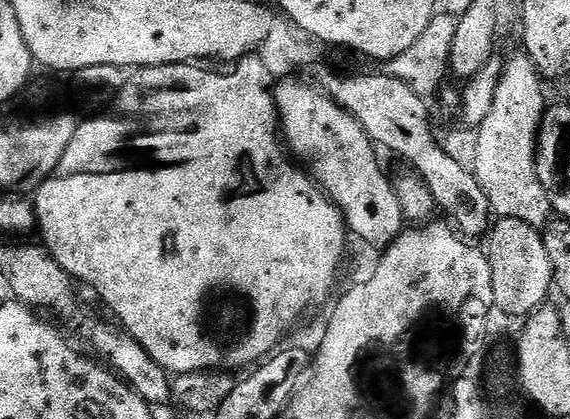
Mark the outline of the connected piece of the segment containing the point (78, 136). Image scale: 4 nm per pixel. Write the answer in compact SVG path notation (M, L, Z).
M259 52L246 53L239 61L236 62L235 73L213 73L210 69L194 69L193 64L183 63L181 65L147 65L139 68L133 74L134 78L127 80L123 84L122 89L118 92L118 96L114 98L109 106L110 113L103 112L101 115L94 115L91 121L86 121L75 128L72 135L72 143L68 143L68 151L64 151L64 155L60 159L60 163L54 168L54 172L37 186L36 192L33 194L32 200L36 212L36 229L42 238L41 244L50 250L51 255L56 259L56 263L60 263L60 267L64 267L64 271L68 271L68 275L74 278L75 282L87 285L90 289L95 289L102 296L102 301L115 313L117 324L126 332L131 333L140 343L140 347L144 347L144 351L156 363L160 363L160 367L164 367L167 373L177 375L179 373L209 373L211 371L235 371L234 369L249 370L251 367L257 366L259 363L267 360L283 344L282 340L289 335L294 329L294 324L305 315L309 309L318 309L330 296L335 296L334 288L338 285L338 272L342 269L342 260L346 257L346 237L348 238L348 226L345 217L338 209L338 206L327 197L326 192L315 182L309 172L301 164L292 160L291 154L288 152L281 136L279 128L278 107L275 101L276 78L266 68Z

